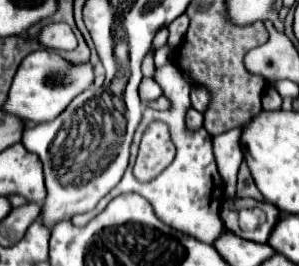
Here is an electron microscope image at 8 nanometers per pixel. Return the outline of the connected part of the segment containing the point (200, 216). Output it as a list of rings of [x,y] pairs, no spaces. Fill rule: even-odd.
[[[163,45],[161,49],[157,49],[157,53],[155,53],[155,69],[157,69],[155,71],[155,79],[161,85],[163,95],[171,101],[171,107],[167,111],[155,111],[155,109],[149,109],[149,107],[143,111],[143,119],[141,119],[139,129],[135,131],[135,137],[133,137],[133,143],[131,143],[131,159],[129,159],[129,167],[125,171],[123,179],[119,181],[119,185],[107,197],[101,199],[101,203],[93,211],[83,213],[83,215],[75,215],[71,221],[73,221],[73,225],[83,227],[93,217],[97,217],[107,207],[107,203],[113,197],[117,197],[121,193],[139,193],[141,197],[145,197],[151,203],[151,207],[155,209],[155,215],[165,225],[171,225],[173,229],[179,229],[179,231],[195,237],[197,241],[211,243],[223,231],[223,221],[219,217],[221,199],[223,199],[223,181],[221,181],[221,175],[219,175],[217,165],[215,165],[213,147],[211,147],[211,135],[205,129],[191,131],[185,125],[185,113],[191,107],[191,101],[189,101],[189,89],[191,89],[191,85],[175,69],[175,65],[173,65],[173,51],[169,49],[169,45]],[[151,121],[165,121],[169,125],[171,141],[177,147],[177,155],[175,155],[173,163],[167,169],[163,169],[163,173],[159,177],[155,177],[149,183],[139,183],[133,177],[131,171],[133,171],[133,163],[135,163],[135,157],[137,157],[141,135],[143,135],[143,131],[147,129],[147,125]]]

